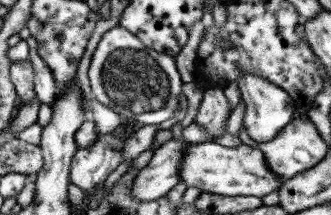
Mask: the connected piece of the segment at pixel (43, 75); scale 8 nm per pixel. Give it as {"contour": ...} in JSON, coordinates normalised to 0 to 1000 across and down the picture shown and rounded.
{"contour":[[[91,167],[76,181],[85,214],[82,274],[100,326],[100,423],[106,451],[127,484],[151,484],[163,465],[172,414],[151,321],[136,307],[115,260],[106,177]]]}

